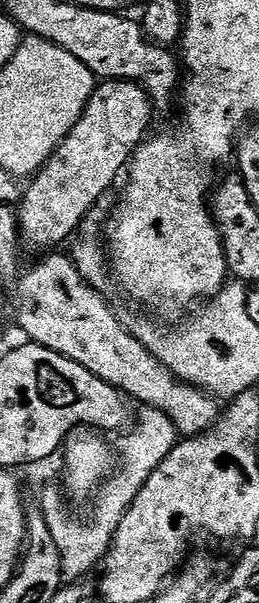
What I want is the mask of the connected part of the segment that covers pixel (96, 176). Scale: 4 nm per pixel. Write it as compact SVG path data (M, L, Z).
M105 80L96 87L73 130L30 177L31 185L22 189L17 211L19 239L26 247L28 244L31 248L55 250L58 244L76 235L79 223L114 186L115 179L124 175L132 156L144 143L143 135L151 124L151 108L153 101L142 84Z

